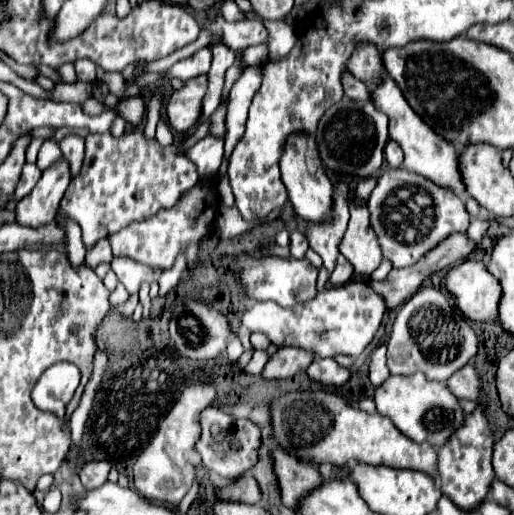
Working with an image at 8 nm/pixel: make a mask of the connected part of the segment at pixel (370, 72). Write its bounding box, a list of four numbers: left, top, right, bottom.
[346,41,384,83]

